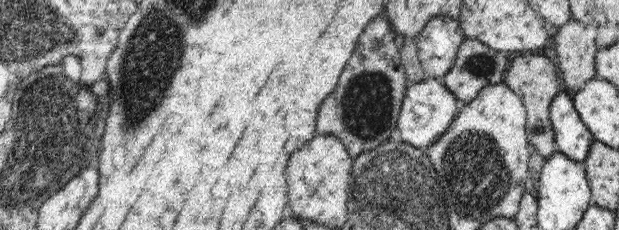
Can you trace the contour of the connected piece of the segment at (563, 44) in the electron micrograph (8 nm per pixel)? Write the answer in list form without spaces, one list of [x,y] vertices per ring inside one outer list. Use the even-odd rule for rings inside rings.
[[[576,19],[559,27],[554,43],[562,80],[569,92],[582,91],[588,81],[597,77],[595,69],[597,26]]]

